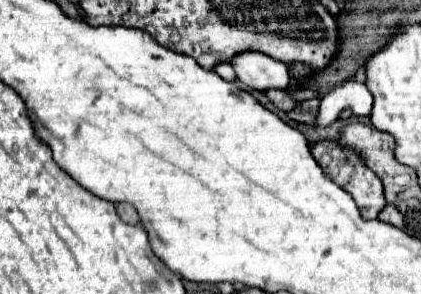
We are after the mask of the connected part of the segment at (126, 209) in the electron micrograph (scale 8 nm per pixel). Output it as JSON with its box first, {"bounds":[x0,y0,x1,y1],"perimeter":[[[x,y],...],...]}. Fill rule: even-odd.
{"bounds":[116,204,140,224],"perimeter":[[[116,204],[116,210],[118,210],[118,216],[124,222],[128,222],[128,224],[140,224],[138,212],[132,208],[132,204]]]}

